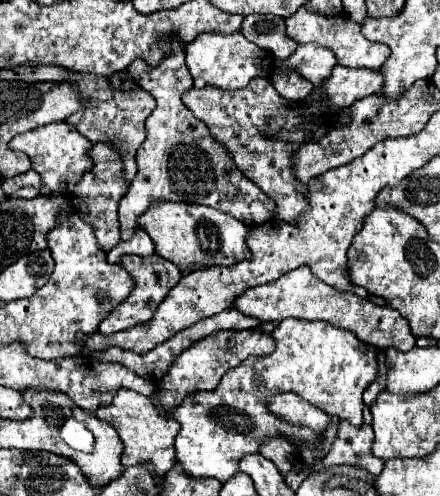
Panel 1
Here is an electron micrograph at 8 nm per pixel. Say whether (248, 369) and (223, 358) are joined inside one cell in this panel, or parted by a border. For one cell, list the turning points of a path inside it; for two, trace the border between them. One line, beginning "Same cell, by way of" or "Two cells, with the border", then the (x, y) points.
Two cells, with the border (217, 386), (220, 384), (225, 372), (228, 372), (235, 366), (239, 366), (243, 360), (251, 356), (266, 356), (271, 353)

